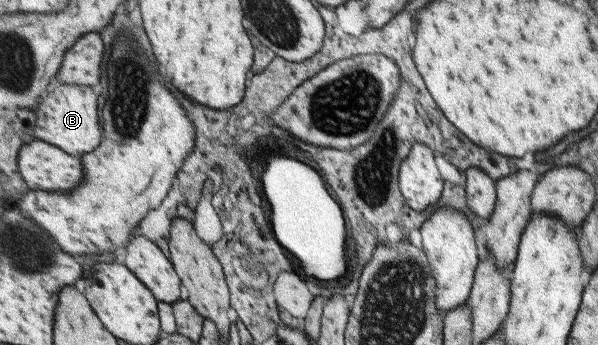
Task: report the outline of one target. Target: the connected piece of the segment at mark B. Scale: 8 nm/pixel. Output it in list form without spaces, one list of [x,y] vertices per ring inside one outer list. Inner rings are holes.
[[[54,81],[43,104],[39,106],[39,122],[35,134],[71,155],[94,152],[102,145],[104,138],[104,128],[99,118],[98,88]]]

